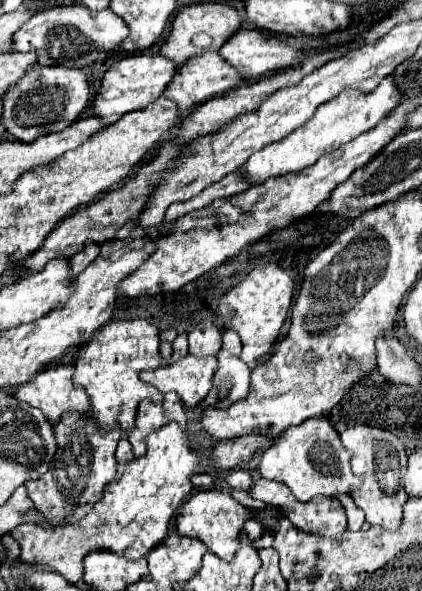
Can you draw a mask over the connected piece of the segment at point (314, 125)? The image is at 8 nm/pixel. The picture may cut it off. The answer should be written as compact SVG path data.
M392 76L384 78L378 84L378 88L368 94L360 94L360 90L344 90L344 94L338 94L336 98L332 98L332 102L324 102L324 106L318 106L314 118L310 118L304 126L296 128L286 138L272 142L266 148L254 152L248 158L248 162L242 166L242 174L250 180L250 184L260 184L272 176L300 172L312 166L322 154L330 154L332 150L338 150L342 144L356 138L358 134L372 130L400 102L402 102L402 94Z

